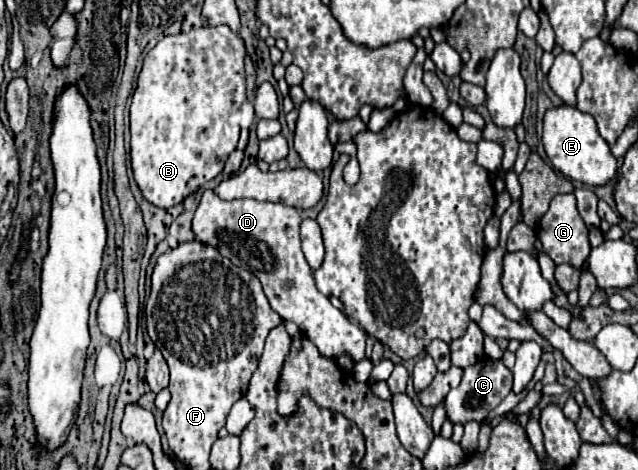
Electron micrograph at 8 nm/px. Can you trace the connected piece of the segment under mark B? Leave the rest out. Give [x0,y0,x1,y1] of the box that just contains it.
[129,24,247,208]

